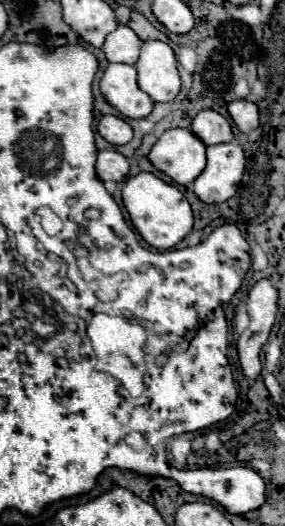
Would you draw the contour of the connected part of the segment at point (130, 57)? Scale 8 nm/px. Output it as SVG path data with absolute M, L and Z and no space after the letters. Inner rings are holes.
M120 24L114 32L106 36L106 42L102 50L106 52L108 62L124 62L124 64L136 64L138 54L140 54L142 40L138 34L130 28Z

